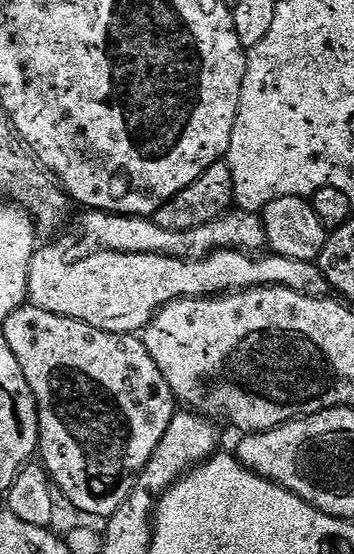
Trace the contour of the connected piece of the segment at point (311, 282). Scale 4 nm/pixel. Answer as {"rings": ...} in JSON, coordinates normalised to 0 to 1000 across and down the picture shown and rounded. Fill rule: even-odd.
{"rings":[[[113,444],[105,446],[96,466],[85,473],[73,542],[107,560],[209,574],[220,581],[243,581],[277,596],[299,596],[345,606],[393,601],[455,556],[466,556],[494,542],[607,534],[672,527],[692,520],[754,520],[760,516],[816,520],[867,534],[915,534],[929,525],[921,502],[904,491],[901,475],[867,477],[842,473],[831,466],[797,466],[777,458],[720,462],[653,451],[613,451],[596,455],[573,469],[503,469],[494,462],[449,462],[446,458],[263,453],[240,469],[203,469],[192,477],[175,449]]]}

